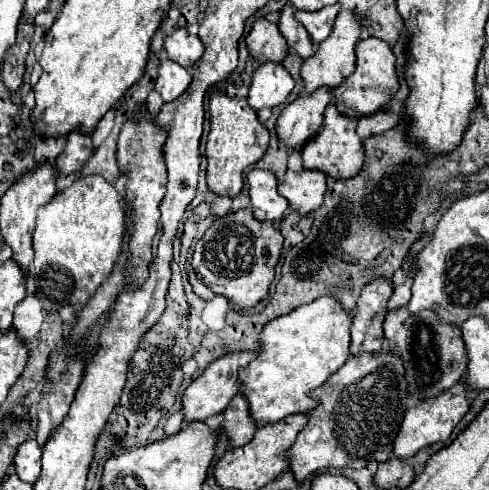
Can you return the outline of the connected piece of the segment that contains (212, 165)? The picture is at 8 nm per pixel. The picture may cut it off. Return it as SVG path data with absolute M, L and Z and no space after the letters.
M213 91L209 97L211 131L207 135L207 187L217 195L237 197L243 189L243 171L257 163L269 145L269 131L259 121L257 111L249 107L245 97L229 97L221 91Z

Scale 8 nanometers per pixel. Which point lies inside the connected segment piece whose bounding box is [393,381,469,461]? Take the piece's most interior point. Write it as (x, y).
(432, 421)

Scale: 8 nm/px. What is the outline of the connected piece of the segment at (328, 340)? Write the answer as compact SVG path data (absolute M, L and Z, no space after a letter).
M319 297L311 303L299 305L287 315L269 321L259 335L259 355L247 365L245 371L243 369L239 371L239 383L241 383L239 391L249 403L251 419L257 425L267 425L281 421L287 415L307 413L309 409L313 409L313 399L309 397L309 393L321 387L349 359L349 341L351 341L349 327L351 327L351 313L345 313L333 297Z

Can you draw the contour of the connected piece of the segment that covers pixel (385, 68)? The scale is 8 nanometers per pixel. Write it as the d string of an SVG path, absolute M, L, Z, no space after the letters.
M377 37L359 41L355 47L355 55L357 55L355 73L349 75L345 79L345 83L341 83L335 89L335 97L337 97L335 105L337 105L339 113L343 113L351 119L361 119L361 117L373 115L373 113L381 111L383 107L387 107L387 103L399 89L399 81L395 75L395 57L385 41L381 41Z

